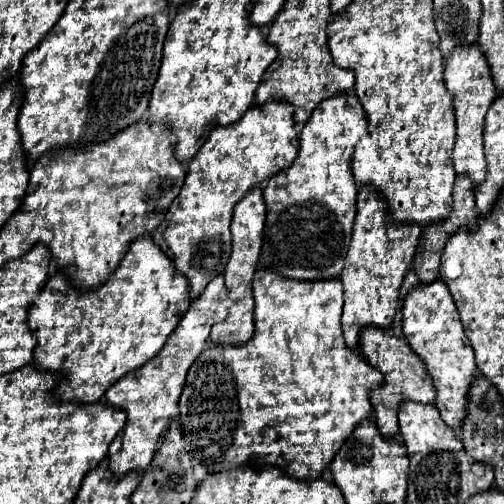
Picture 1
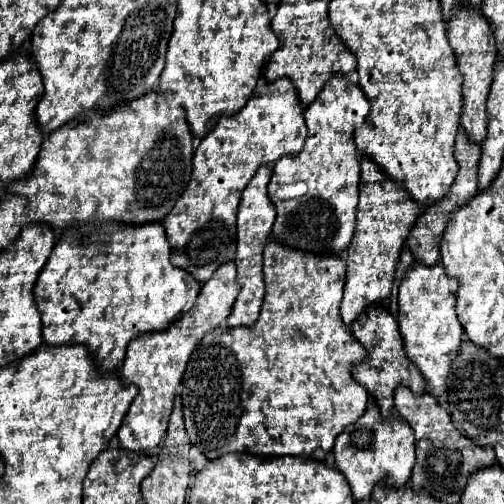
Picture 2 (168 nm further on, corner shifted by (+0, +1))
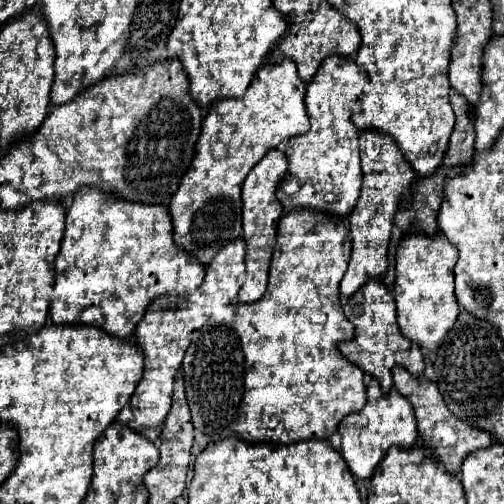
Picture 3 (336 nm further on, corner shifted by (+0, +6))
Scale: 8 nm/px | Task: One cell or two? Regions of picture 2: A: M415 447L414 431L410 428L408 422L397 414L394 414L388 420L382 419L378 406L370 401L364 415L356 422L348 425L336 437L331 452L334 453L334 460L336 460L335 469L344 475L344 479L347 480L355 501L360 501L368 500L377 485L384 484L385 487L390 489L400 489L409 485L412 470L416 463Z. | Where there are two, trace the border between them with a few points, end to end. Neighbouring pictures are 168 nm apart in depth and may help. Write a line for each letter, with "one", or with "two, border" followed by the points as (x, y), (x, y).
A: one

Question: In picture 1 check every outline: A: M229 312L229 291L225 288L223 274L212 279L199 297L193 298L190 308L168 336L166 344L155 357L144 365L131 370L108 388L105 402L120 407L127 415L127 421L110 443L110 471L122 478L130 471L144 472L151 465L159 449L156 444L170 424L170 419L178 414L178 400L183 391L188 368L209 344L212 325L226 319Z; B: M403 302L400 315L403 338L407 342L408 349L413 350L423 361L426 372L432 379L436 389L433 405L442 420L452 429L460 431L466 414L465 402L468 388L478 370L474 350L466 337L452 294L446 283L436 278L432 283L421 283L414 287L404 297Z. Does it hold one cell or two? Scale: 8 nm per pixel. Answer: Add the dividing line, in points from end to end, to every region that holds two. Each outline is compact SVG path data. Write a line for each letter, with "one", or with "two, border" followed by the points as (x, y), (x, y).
A: one
B: one

